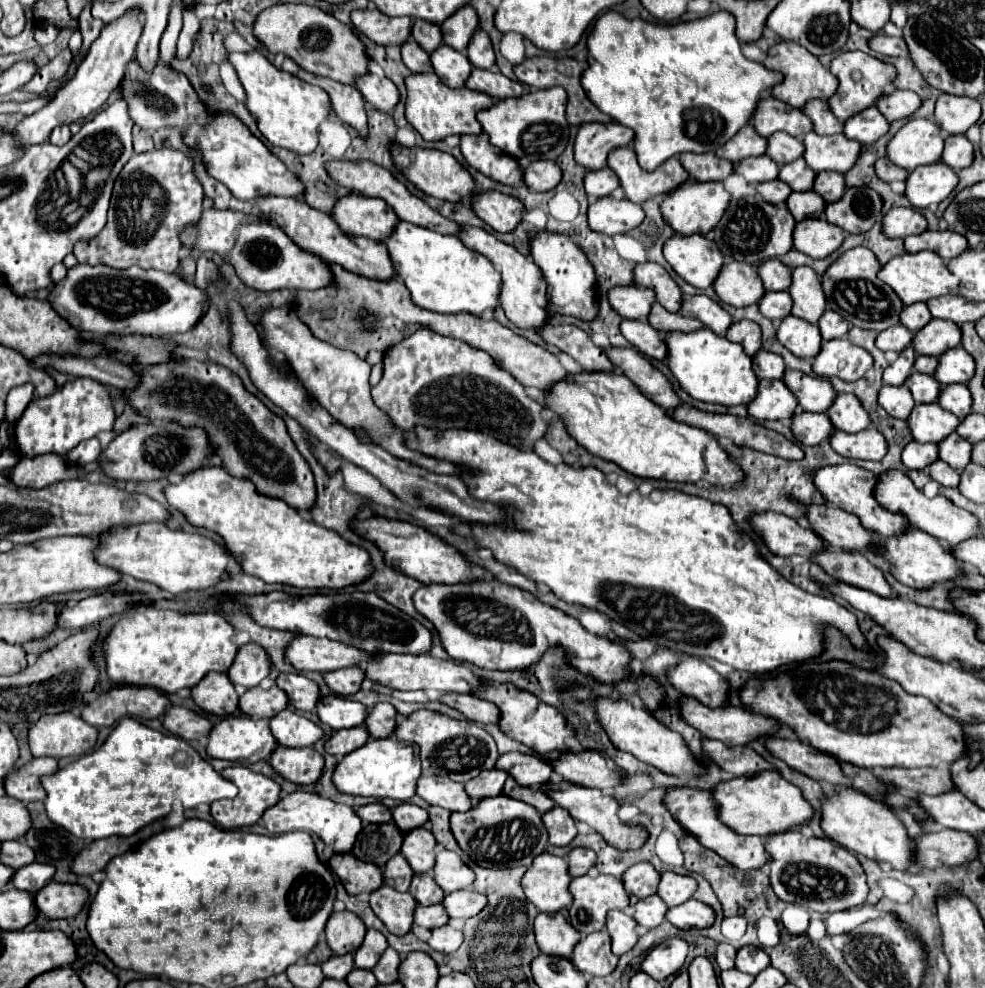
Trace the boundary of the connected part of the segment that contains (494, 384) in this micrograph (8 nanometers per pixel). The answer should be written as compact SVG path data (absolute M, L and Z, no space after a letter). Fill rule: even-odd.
M421 327L411 337L403 339L399 345L387 349L383 367L385 367L383 377L371 389L371 395L375 405L383 409L397 427L411 429L415 425L425 425L437 429L449 429L449 427L475 429L517 447L521 445L531 447L533 441L543 437L543 433L547 431L547 421L543 421L539 415L543 405L527 397L523 385L517 379L513 379L507 371L499 369L489 353L475 349L465 341L445 337L435 331L429 331L427 327Z

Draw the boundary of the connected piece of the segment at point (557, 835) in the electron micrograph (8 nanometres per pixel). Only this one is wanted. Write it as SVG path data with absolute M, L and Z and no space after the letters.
M553 807L543 813L543 823L549 833L549 843L551 845L569 845L573 837L577 835L577 827L573 817L563 809L563 807Z

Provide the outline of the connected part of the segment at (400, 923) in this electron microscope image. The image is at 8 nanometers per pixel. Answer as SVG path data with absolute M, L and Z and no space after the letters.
M381 885L369 895L369 905L391 933L405 935L405 931L411 929L417 903L409 893L399 893L393 887Z

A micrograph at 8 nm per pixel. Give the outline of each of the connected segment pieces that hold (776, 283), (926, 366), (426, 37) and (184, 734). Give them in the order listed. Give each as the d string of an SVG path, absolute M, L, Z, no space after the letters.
M769 259L761 263L759 277L763 281L765 291L787 291L791 283L791 271L779 259Z
M917 355L915 359L915 365L913 365L919 373L927 373L927 375L933 375L935 367L937 367L937 357L925 357L925 355Z
M415 19L411 29L411 39L415 39L427 53L431 53L441 45L441 29L435 23L425 23L421 19Z
M171 707L163 715L163 727L169 733L173 733L173 735L185 739L185 741L191 741L191 739L207 737L213 723L207 717L203 717L203 715L199 715L191 709Z

